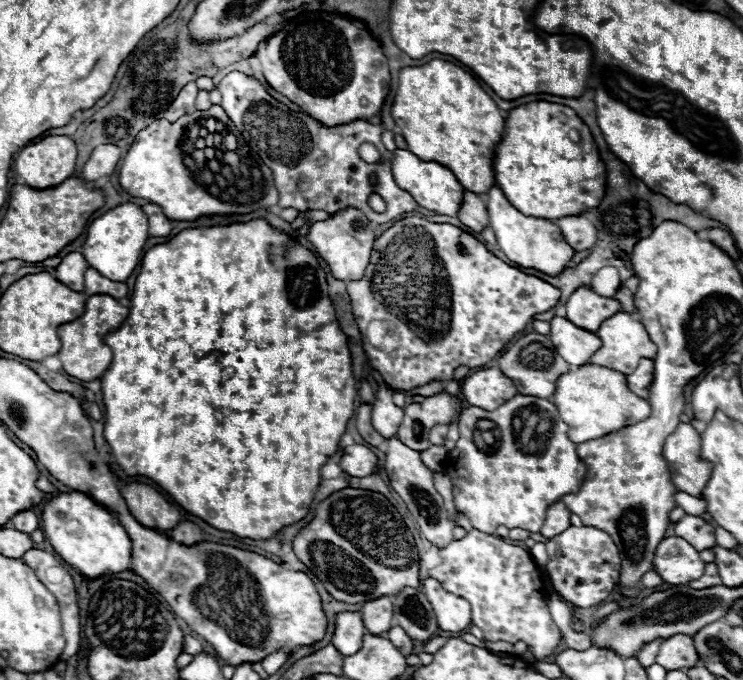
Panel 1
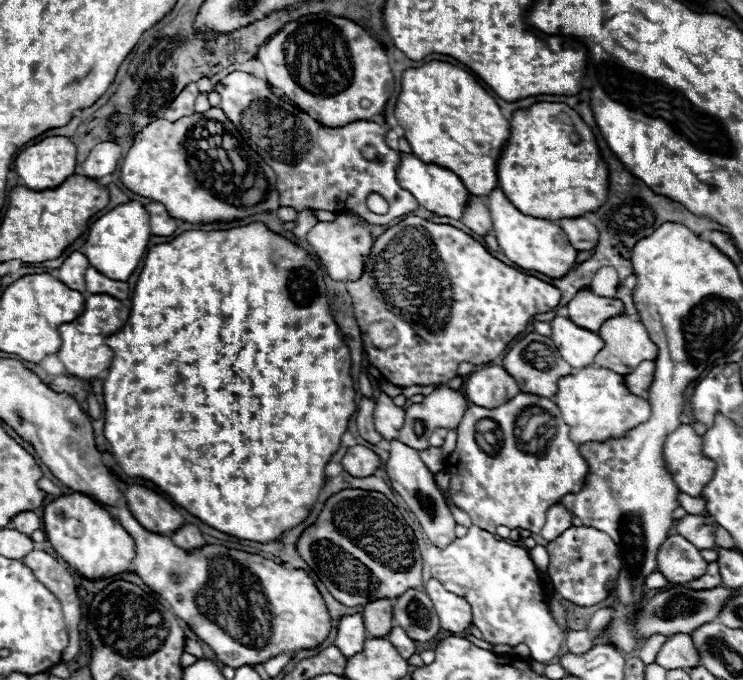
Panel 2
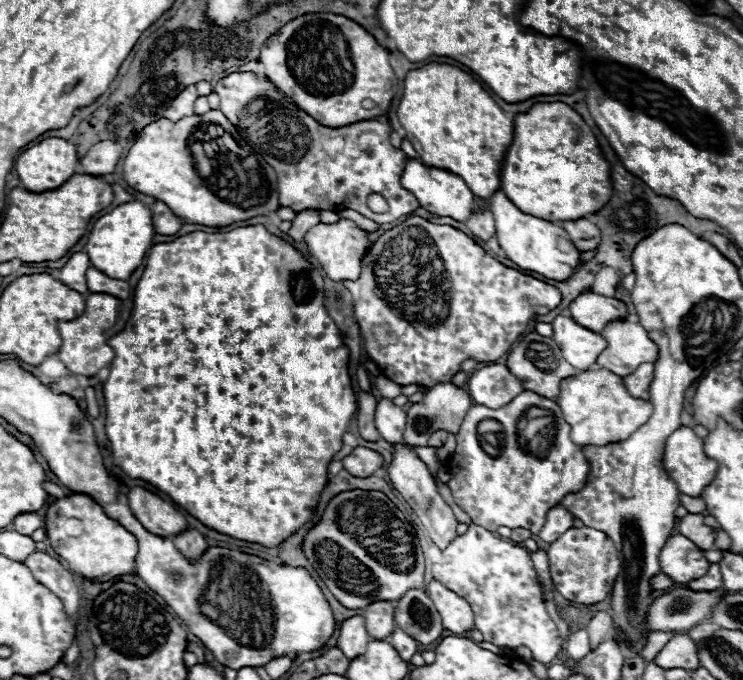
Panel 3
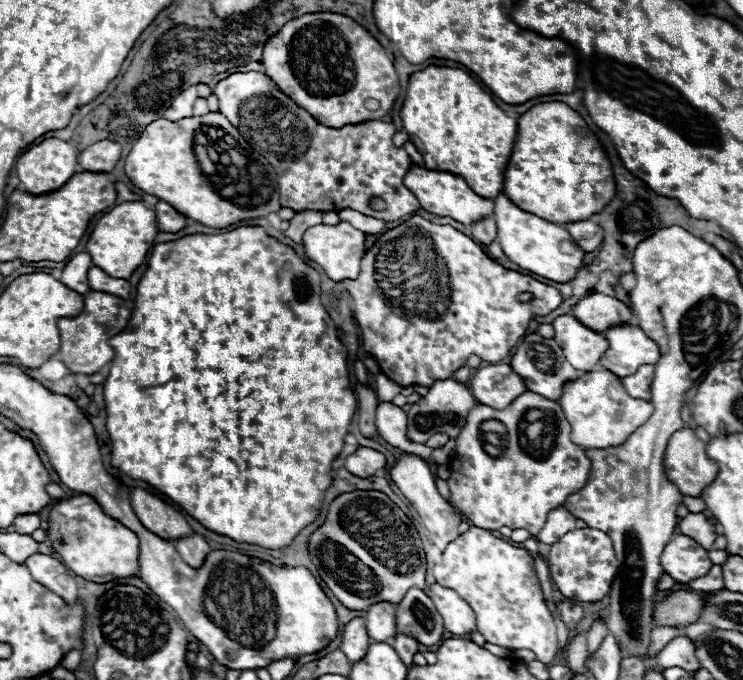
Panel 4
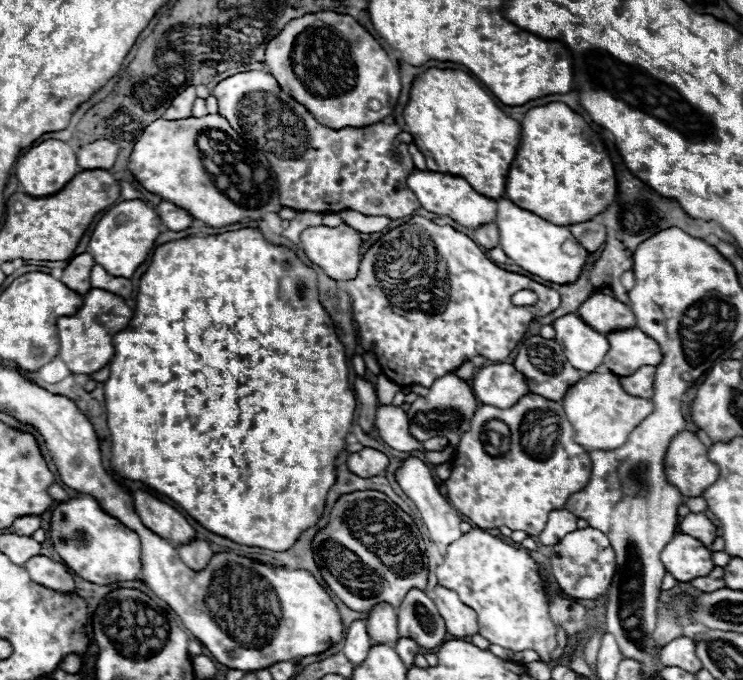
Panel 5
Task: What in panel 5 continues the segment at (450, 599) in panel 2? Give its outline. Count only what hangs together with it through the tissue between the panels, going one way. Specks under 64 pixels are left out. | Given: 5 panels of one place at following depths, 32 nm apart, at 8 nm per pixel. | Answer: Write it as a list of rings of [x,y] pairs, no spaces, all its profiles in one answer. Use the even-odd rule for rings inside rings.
[[[434,586],[432,590],[434,594],[434,604],[440,612],[440,616],[444,618],[446,630],[456,636],[456,638],[470,638],[478,632],[478,620],[476,620],[476,612],[466,606],[458,594],[450,588],[444,586]]]

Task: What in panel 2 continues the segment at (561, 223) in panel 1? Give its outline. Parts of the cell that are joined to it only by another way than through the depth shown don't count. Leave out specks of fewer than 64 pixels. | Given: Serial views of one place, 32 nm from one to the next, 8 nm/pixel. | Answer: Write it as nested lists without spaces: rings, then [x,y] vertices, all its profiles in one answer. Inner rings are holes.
[[[584,216],[580,218],[562,218],[556,222],[564,234],[568,236],[568,242],[576,250],[592,250],[598,242],[598,228],[588,222]]]

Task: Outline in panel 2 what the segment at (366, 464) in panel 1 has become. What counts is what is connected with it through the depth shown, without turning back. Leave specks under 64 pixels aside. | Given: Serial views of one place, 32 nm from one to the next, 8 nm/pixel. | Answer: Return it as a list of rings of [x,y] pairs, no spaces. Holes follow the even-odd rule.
[[[352,446],[342,458],[342,468],[350,476],[372,476],[380,468],[380,458],[366,446]]]

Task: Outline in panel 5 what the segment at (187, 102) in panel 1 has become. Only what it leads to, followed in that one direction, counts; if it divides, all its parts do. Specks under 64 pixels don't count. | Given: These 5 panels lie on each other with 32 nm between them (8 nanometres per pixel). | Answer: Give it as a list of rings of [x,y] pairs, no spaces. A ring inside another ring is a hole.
[[[190,86],[186,88],[182,94],[178,94],[170,108],[164,112],[164,118],[166,120],[180,120],[180,118],[190,118],[192,116],[192,104],[196,100],[196,88]]]

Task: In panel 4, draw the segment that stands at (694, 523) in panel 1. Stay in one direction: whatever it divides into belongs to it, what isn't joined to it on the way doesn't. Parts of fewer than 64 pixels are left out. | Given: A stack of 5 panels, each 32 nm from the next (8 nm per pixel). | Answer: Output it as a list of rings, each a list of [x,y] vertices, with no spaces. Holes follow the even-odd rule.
[[[688,514],[678,522],[678,532],[696,540],[704,550],[712,550],[716,540],[714,526],[706,520],[704,514]]]

